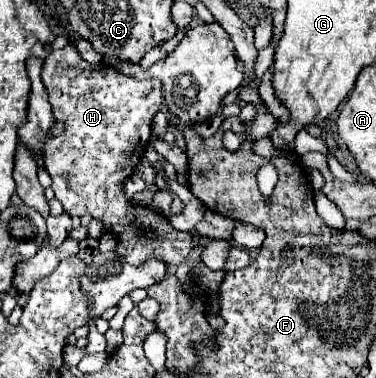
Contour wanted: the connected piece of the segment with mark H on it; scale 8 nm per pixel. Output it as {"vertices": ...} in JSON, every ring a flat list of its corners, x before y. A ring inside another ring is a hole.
{"vertices":[[68,42,62,50,54,50,42,66,42,82,48,90,48,98,52,104,52,112,56,120,62,120,68,124,68,130,62,136,54,136,48,140,48,146,44,148,44,164,52,178,52,190,56,194,56,200,62,202,64,210,70,216,84,216,90,214,96,220,104,222,104,228,114,236,118,242,116,254,120,254,128,264,140,268,148,260,160,260,166,266,180,266,186,262,190,252,194,250,194,236,190,232,176,230,168,216,164,216,158,210,152,210,148,206,138,206,128,202,124,194,126,178,134,173,140,158,144,152,144,146,148,146,148,138,152,134,152,116,160,110,162,104,162,84,160,80,136,80,132,76,126,76,118,72,112,66,106,64,88,64,80,52,76,50,76,42],[152,222,156,222,162,230,154,230],[138,230,140,234,132,234]]}

